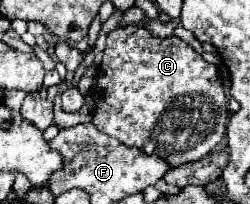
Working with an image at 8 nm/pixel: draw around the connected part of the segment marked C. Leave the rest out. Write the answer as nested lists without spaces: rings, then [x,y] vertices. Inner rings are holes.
[[[126,26],[108,34],[104,58],[98,70],[96,86],[92,90],[94,98],[94,118],[92,124],[118,138],[124,146],[136,146],[144,152],[158,152],[160,158],[172,162],[174,166],[194,162],[204,158],[218,146],[226,134],[226,124],[230,118],[228,98],[218,76],[218,68],[202,60],[184,40],[176,36],[156,38],[148,28]]]

